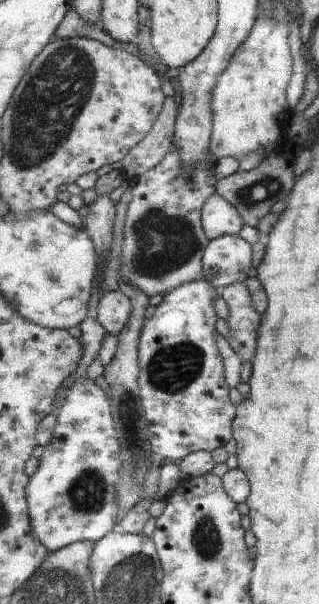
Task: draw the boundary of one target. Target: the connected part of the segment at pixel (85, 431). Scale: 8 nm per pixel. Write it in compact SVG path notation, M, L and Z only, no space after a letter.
M94 379L73 382L61 405L54 441L45 446L38 473L31 477L27 492L34 533L51 552L80 541L97 542L118 530L124 461L112 401Z

